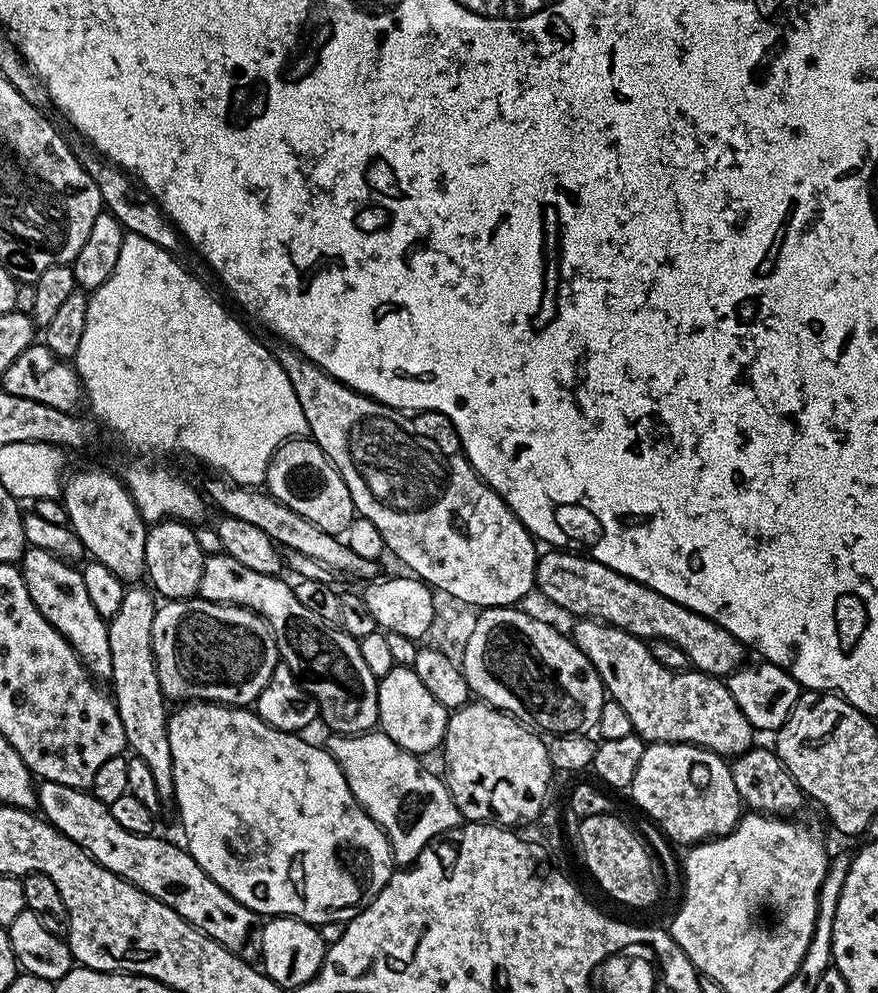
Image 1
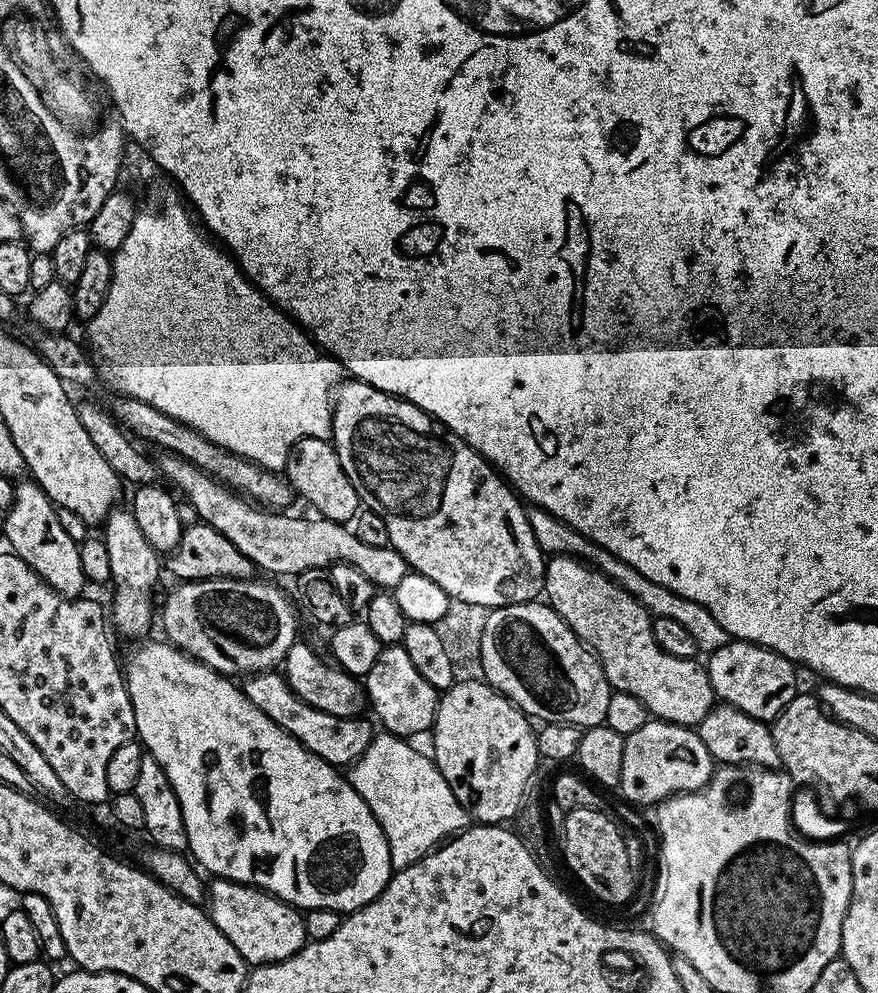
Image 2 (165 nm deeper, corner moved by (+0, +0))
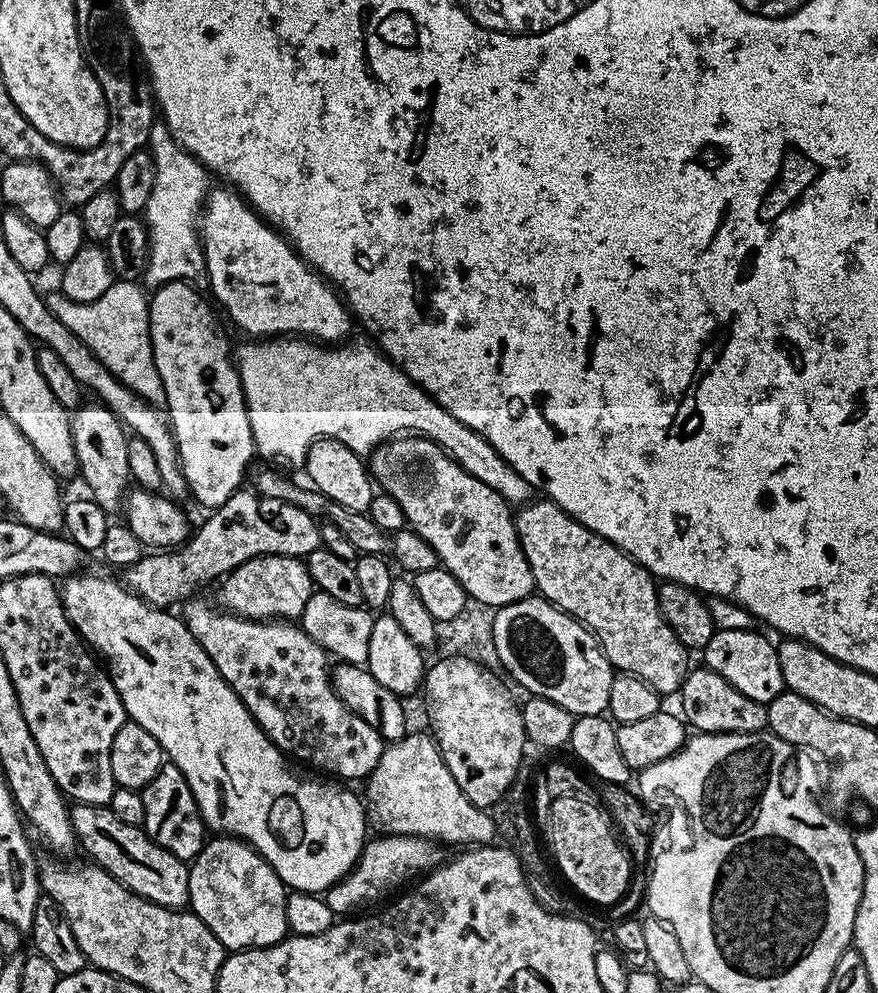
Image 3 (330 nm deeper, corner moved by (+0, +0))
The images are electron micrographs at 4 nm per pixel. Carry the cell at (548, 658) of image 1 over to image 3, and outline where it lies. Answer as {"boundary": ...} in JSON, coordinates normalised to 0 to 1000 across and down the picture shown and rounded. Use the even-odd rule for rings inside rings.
{"boundary":[[[607,598],[597,604],[577,608],[575,612],[565,613],[565,621],[563,622],[563,651],[567,651],[567,663],[572,663],[574,677],[577,680],[583,680],[601,696],[600,700],[603,702],[616,701],[626,707],[636,707],[636,711],[640,711],[640,715],[649,715],[653,721],[657,723],[662,721],[682,721],[691,718],[692,708],[695,707],[695,687],[699,680],[697,668],[689,663],[688,656],[683,654],[683,648],[680,647],[679,641],[659,624],[654,623],[653,620],[648,620],[639,612],[633,612],[626,605],[620,603],[618,600]]]}

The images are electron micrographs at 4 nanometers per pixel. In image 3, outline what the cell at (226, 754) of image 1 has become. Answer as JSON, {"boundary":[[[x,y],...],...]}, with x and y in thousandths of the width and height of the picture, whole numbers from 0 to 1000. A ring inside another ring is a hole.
{"boundary":[[[83,578],[72,585],[68,592],[68,607],[72,608],[75,618],[90,636],[91,644],[100,650],[101,654],[113,658],[116,665],[116,660],[118,660],[117,668],[128,682],[128,689],[139,703],[145,724],[151,729],[162,731],[162,735],[171,735],[171,739],[175,739],[175,743],[180,743],[180,747],[186,751],[188,762],[198,771],[203,771],[203,775],[207,775],[207,779],[221,800],[221,808],[226,808],[226,816],[232,825],[233,835],[246,840],[268,842],[271,846],[279,846],[312,875],[319,887],[329,895],[368,900],[375,894],[379,894],[410,867],[410,857],[413,856],[417,849],[415,837],[420,837],[421,834],[420,827],[417,825],[416,807],[411,803],[409,806],[396,795],[400,793],[393,792],[382,784],[366,783],[363,780],[360,780],[361,782],[350,781],[346,777],[337,778],[331,773],[334,770],[330,768],[329,762],[325,761],[317,751],[312,751],[312,747],[308,747],[308,743],[294,731],[294,727],[287,722],[285,715],[280,715],[276,703],[271,703],[271,699],[267,699],[267,695],[253,683],[253,679],[248,679],[244,667],[239,667],[235,655],[230,655],[230,651],[221,642],[221,638],[216,638],[216,634],[210,629],[208,623],[204,619],[195,620],[197,618],[195,615],[173,611],[162,601],[146,595],[136,583],[126,584],[123,580],[91,579]]]}

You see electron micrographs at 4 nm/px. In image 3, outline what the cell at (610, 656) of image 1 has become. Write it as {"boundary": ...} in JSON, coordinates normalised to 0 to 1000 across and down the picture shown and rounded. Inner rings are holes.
{"boundary":[[[607,503],[587,517],[585,523],[597,561],[610,587],[609,595],[633,612],[639,612],[659,624],[679,641],[689,663],[697,668],[703,678],[731,683],[753,702],[769,702],[786,676],[785,658],[777,647],[768,642],[768,634],[763,634],[759,622],[754,622],[749,614],[749,588],[743,577],[737,576],[726,564],[714,560],[707,552],[641,516],[630,504]]]}

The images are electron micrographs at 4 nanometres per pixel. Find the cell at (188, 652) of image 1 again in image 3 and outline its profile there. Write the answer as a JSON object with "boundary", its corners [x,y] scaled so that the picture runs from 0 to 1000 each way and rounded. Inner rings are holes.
{"boundary":[[[295,560],[285,566],[276,566],[276,570],[254,581],[251,590],[249,607],[259,615],[282,624],[320,626],[341,625],[358,595],[350,567],[336,560]]]}

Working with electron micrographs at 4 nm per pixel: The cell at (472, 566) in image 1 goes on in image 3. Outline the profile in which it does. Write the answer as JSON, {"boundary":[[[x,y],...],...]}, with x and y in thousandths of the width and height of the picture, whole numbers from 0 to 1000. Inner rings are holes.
{"boundary":[[[457,437],[448,442],[438,443],[432,447],[426,454],[421,456],[421,478],[431,488],[432,494],[438,499],[449,502],[449,506],[453,506],[453,510],[458,510],[458,518],[460,519],[464,531],[483,543],[490,546],[490,550],[497,555],[498,565],[506,571],[509,576],[517,578],[517,582],[522,582],[522,586],[526,586],[526,594],[531,594],[531,598],[539,604],[556,608],[563,613],[575,612],[577,608],[584,608],[591,604],[607,599],[610,587],[606,581],[604,570],[597,561],[597,555],[592,549],[592,543],[588,537],[588,525],[585,523],[584,513],[572,502],[572,497],[567,497],[563,493],[558,493],[558,489],[554,489],[554,485],[544,485],[544,481],[540,481],[540,477],[532,475],[525,467],[511,459],[500,447],[489,443],[486,439],[477,437]]]}

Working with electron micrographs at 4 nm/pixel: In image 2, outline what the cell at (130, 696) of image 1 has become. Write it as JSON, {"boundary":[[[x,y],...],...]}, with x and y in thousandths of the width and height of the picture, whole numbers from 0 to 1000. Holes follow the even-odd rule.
{"boundary":[[[141,510],[129,512],[122,524],[116,529],[116,543],[121,550],[121,558],[125,561],[125,585],[126,591],[132,591],[132,597],[128,600],[128,612],[125,608],[125,624],[141,640],[164,640],[173,632],[173,595],[178,592],[178,587],[182,584],[182,572],[185,576],[185,560],[178,555],[171,546],[166,546],[166,538],[162,538],[162,533],[157,531],[157,526],[153,523],[149,514]]]}

